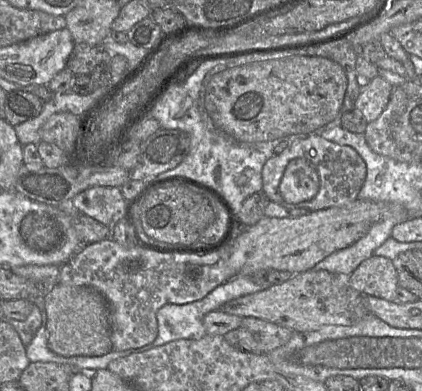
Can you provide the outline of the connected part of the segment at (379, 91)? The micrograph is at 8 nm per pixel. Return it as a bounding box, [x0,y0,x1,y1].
[355,76,394,122]

